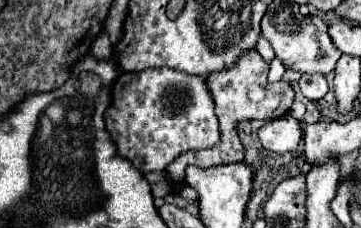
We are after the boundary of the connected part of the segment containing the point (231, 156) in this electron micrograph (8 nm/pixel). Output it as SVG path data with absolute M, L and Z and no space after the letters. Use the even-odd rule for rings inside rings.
M247 51L247 55L243 55L243 59L239 59L239 63L235 63L235 67L231 67L231 71L219 71L219 75L207 77L207 87L215 101L215 111L219 117L223 143L213 149L187 151L187 153L179 155L175 161L171 161L165 171L173 183L181 183L185 179L187 163L207 163L207 161L239 163L239 161L243 161L245 149L237 135L237 123L243 119L279 119L289 111L289 107L293 103L293 87L285 81L269 83L267 73L269 73L269 65L263 61L263 57L257 51Z

